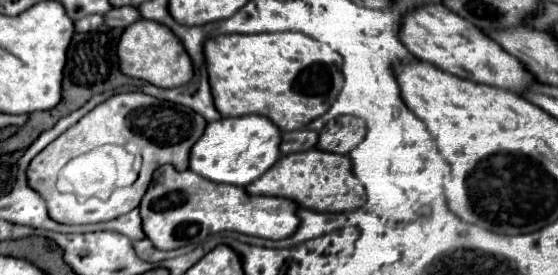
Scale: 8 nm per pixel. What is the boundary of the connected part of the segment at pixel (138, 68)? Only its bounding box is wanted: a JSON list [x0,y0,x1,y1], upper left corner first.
[116,20,192,88]

